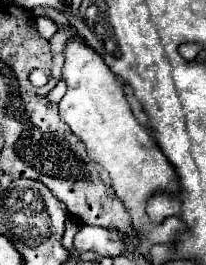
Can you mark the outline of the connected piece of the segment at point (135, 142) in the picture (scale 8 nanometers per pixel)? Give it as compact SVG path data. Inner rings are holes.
M70 38L62 54L62 80L68 90L60 100L60 118L86 144L88 156L108 172L114 194L128 210L134 230L152 244L172 244L176 234L184 230L184 222L178 218L166 218L162 224L152 224L146 214L146 200L154 192L176 192L178 178L172 164L166 162L152 136L134 118L124 96L124 82L112 74L100 54L96 54L80 38Z

